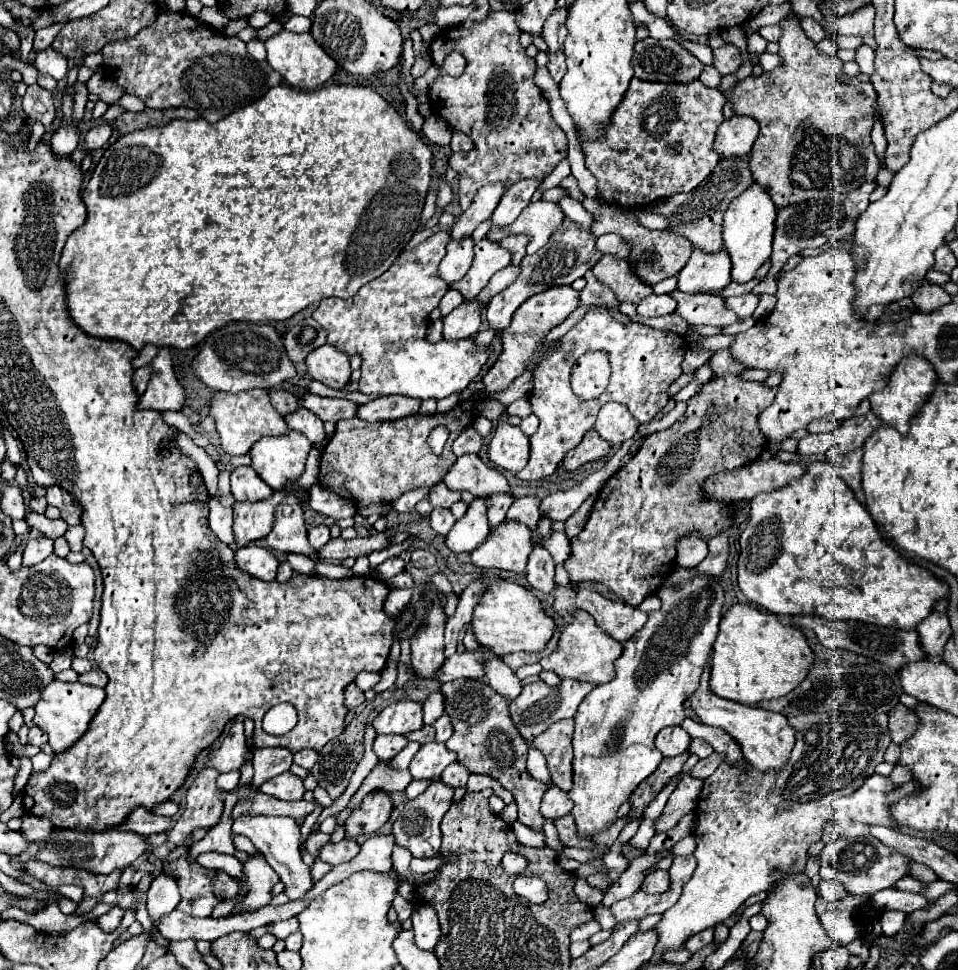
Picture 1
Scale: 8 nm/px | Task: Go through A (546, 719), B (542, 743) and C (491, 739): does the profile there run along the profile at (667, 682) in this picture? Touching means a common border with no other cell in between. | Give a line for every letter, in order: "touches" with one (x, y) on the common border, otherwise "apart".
A: touches (583, 700)
B: touches (572, 755)
C: apart

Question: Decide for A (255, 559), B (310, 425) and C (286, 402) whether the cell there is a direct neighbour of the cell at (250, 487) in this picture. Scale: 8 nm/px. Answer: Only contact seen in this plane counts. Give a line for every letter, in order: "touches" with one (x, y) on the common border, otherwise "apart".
A: apart
B: apart
C: apart

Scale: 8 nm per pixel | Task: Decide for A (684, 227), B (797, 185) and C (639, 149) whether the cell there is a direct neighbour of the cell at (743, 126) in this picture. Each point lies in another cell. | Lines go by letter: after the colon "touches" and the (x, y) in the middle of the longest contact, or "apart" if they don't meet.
A: touches (734, 156)
B: touches (758, 125)
C: touches (714, 139)

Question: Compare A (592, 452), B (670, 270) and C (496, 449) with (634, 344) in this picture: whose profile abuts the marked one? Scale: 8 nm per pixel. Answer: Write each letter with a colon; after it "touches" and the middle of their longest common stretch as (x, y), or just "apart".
A: touches (575, 446)
B: apart
C: touches (528, 458)

